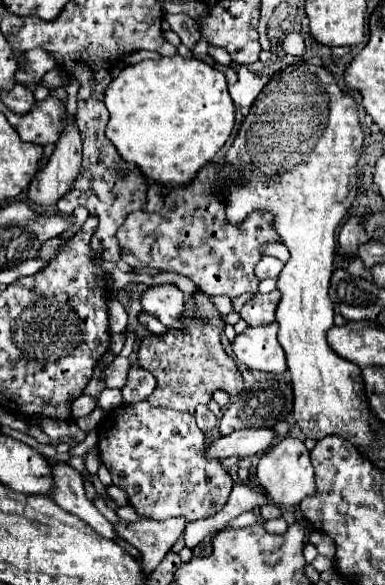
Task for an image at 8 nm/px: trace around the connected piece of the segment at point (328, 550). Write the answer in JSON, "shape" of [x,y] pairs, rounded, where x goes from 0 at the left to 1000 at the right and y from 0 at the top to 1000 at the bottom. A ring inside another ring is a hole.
{"shape":[[[810,906],[810,909],[805,909],[805,926],[821,933],[826,947],[836,947],[836,950],[868,957],[868,926],[862,926],[842,909]]]}

